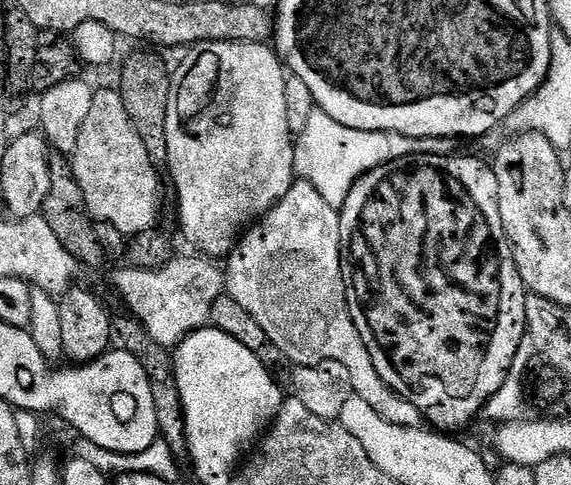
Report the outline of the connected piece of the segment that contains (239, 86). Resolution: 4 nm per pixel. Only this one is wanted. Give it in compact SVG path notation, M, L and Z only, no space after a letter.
M199 42L197 46L191 46L185 51L186 59L182 62L182 79L177 79L176 85L172 90L172 97L168 100L168 120L166 121L166 131L168 132L168 152L166 153L165 165L170 166L170 178L174 181L174 190L178 193L178 222L182 225L182 234L195 246L199 255L205 256L211 260L222 260L229 255L230 251L238 245L238 239L242 237L243 233L255 225L263 216L270 213L275 206L279 205L285 199L286 195L290 193L291 186L296 181L294 171L294 145L295 139L292 137L290 129L288 128L288 108L284 104L284 84L288 77L287 71L284 69L284 63L277 53L269 45L261 46L260 44L244 44L243 42Z

